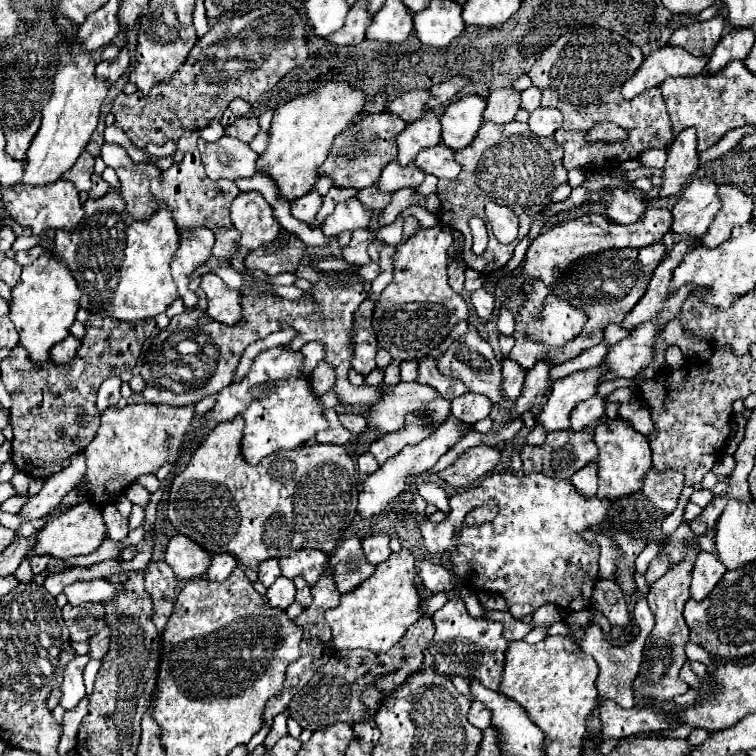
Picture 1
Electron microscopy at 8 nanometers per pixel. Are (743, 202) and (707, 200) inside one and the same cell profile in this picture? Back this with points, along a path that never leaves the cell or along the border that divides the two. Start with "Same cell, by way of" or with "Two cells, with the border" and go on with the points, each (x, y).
Two cells, with the border (698, 241), (708, 232), (710, 223), (716, 218), (716, 213), (721, 209), (722, 202), (718, 193), (719, 186)

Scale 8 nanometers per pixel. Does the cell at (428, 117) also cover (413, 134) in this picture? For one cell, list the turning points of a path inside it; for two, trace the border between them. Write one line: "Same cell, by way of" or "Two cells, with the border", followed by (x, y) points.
Same cell, by way of (422, 126)

